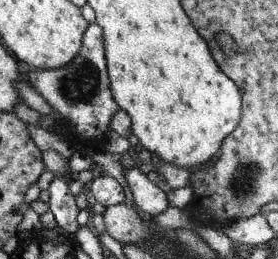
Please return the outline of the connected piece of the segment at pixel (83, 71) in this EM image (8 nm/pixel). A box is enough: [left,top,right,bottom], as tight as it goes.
[27,23,118,156]

